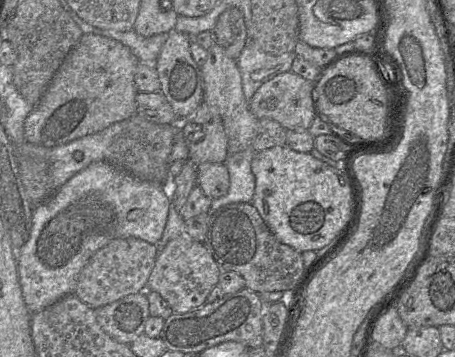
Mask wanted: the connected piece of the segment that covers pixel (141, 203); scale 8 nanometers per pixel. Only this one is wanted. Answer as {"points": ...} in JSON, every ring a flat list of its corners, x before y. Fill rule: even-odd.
{"points":[[106,161,91,163,78,172,47,201,33,204,32,226,26,243,17,251,18,277,28,310,37,313,74,294,78,277,91,257,110,241,135,237,156,244,162,237,171,201,163,183,141,180]]}

